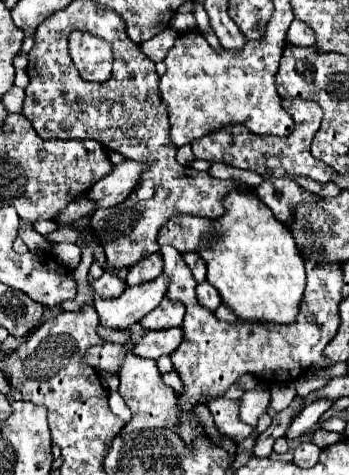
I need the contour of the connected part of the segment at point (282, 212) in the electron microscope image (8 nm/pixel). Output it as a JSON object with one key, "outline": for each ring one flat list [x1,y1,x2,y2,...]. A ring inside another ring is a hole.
{"outline":[[264,179,264,183,260,187,256,187,256,195,262,203,266,203,274,217,280,223,288,223,288,215,292,211,292,207,296,207,302,201,318,201,320,197,314,193,304,191,302,187,298,187,298,183,294,179]]}

